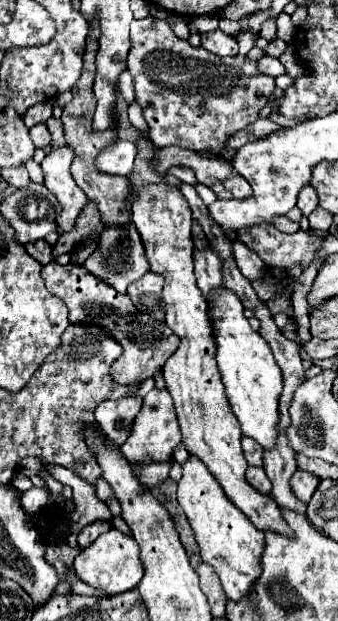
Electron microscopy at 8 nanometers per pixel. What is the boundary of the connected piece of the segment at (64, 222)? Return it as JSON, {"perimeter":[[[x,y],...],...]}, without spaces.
{"perimeter":[[[63,146],[63,148],[53,148],[49,156],[45,156],[45,160],[41,162],[45,186],[61,204],[61,212],[55,218],[59,234],[71,232],[75,228],[75,220],[89,202],[85,192],[79,190],[77,182],[69,172],[73,156],[75,156],[73,150],[69,146]]]}

